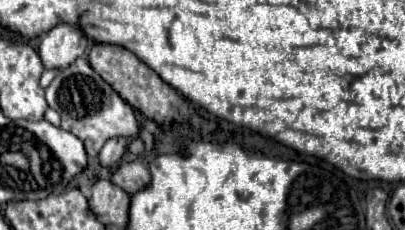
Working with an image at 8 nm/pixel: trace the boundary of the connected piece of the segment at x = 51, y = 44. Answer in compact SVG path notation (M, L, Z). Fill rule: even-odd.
M60 22L42 36L38 54L46 68L68 68L80 58L90 44L90 38L76 24Z

